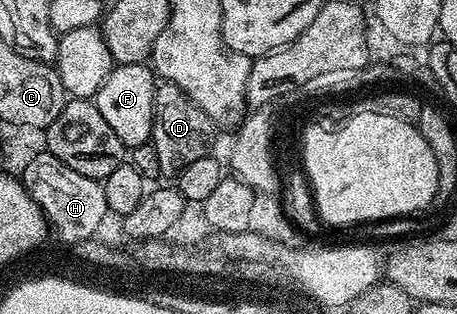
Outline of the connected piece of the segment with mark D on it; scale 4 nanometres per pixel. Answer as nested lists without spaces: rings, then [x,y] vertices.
[[[162,83],[154,90],[154,122],[150,132],[149,144],[152,146],[152,161],[164,176],[177,178],[178,174],[188,167],[188,163],[196,163],[196,159],[207,156],[211,152],[210,144],[214,141],[216,126],[214,121],[204,115],[201,107],[192,100],[184,90],[169,83]]]

